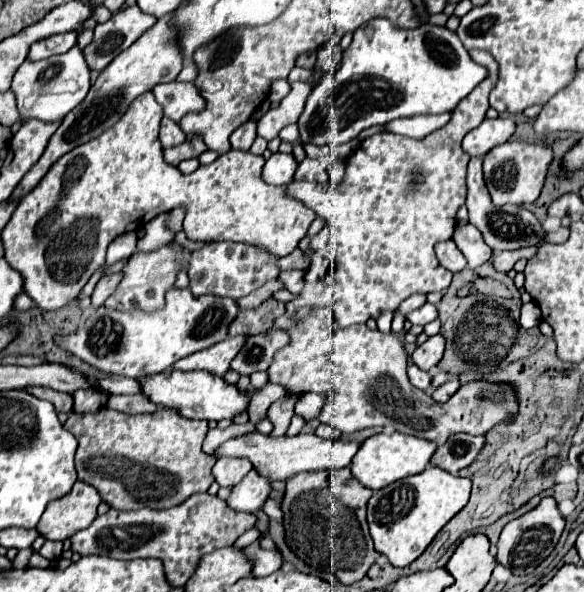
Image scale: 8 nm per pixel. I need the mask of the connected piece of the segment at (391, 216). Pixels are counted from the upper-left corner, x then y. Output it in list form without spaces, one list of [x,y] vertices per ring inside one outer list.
[[[469,51],[471,59],[483,67],[489,69],[489,79],[483,81],[477,89],[473,89],[471,95],[467,95],[457,109],[451,115],[451,121],[427,135],[425,139],[409,139],[395,133],[379,133],[373,137],[367,137],[357,151],[347,159],[347,171],[343,185],[335,191],[331,185],[321,187],[319,181],[293,181],[285,189],[287,197],[293,197],[295,201],[301,201],[309,205],[309,209],[319,215],[325,225],[333,229],[333,235],[329,239],[329,249],[337,251],[337,275],[333,287],[323,285],[305,285],[305,289],[297,295],[297,299],[287,303],[285,315],[281,315],[275,321],[277,329],[287,329],[295,323],[293,313],[299,307],[305,305],[329,305],[335,311],[337,323],[341,327],[365,323],[367,319],[377,319],[381,311],[395,311],[401,301],[411,297],[413,293],[431,293],[431,291],[443,291],[451,283],[451,271],[441,267],[441,263],[435,257],[433,245],[441,239],[451,239],[457,227],[457,211],[461,205],[465,205],[467,187],[465,187],[465,175],[467,175],[467,163],[469,155],[461,149],[461,139],[465,133],[473,131],[481,125],[485,119],[485,111],[489,109],[489,91],[497,83],[497,63],[495,59],[485,51]]]

